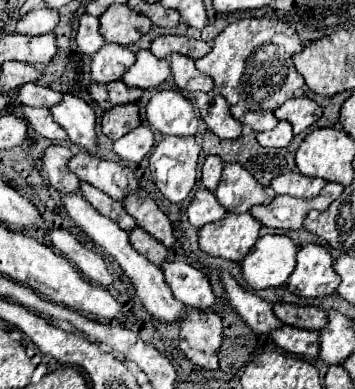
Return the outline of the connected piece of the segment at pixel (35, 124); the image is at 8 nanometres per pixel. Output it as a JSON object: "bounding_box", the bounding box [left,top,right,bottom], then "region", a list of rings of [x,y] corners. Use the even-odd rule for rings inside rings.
{"bounding_box":[22,106,68,142],"region":[[[24,106],[22,114],[24,114],[24,120],[36,130],[36,134],[40,134],[48,140],[58,140],[58,142],[64,142],[68,138],[66,132],[52,120],[52,114],[50,114],[48,108],[28,108],[28,106]]]}

